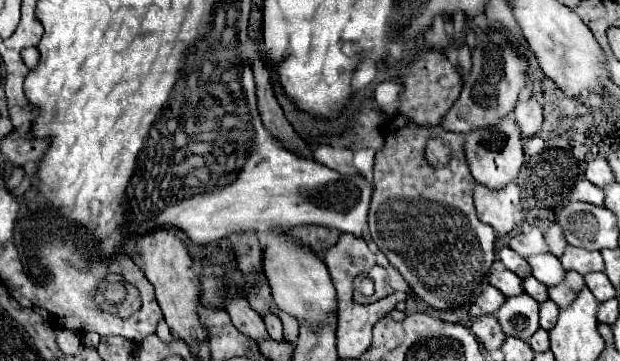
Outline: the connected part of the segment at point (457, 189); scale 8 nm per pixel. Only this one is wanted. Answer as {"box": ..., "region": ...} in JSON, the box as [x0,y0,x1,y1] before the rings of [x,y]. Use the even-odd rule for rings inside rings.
{"box":[369,115,495,311],"region":[[[395,115],[385,125],[385,145],[375,155],[375,181],[369,207],[369,231],[371,239],[389,259],[389,263],[409,283],[413,293],[441,311],[455,311],[475,301],[477,289],[487,281],[487,273],[495,261],[495,231],[491,225],[483,225],[475,215],[473,205],[475,179],[469,173],[465,161],[465,135],[445,131],[443,127],[421,127],[407,121],[403,115]],[[427,139],[445,139],[451,145],[453,157],[445,167],[431,167],[425,161]]]}

